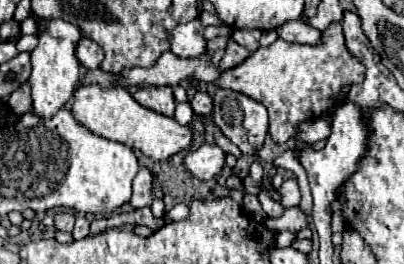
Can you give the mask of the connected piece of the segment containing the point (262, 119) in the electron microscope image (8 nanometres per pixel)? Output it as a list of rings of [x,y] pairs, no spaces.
[[[218,86],[212,100],[212,122],[222,130],[222,134],[244,154],[258,152],[268,132],[266,108],[240,92]]]

